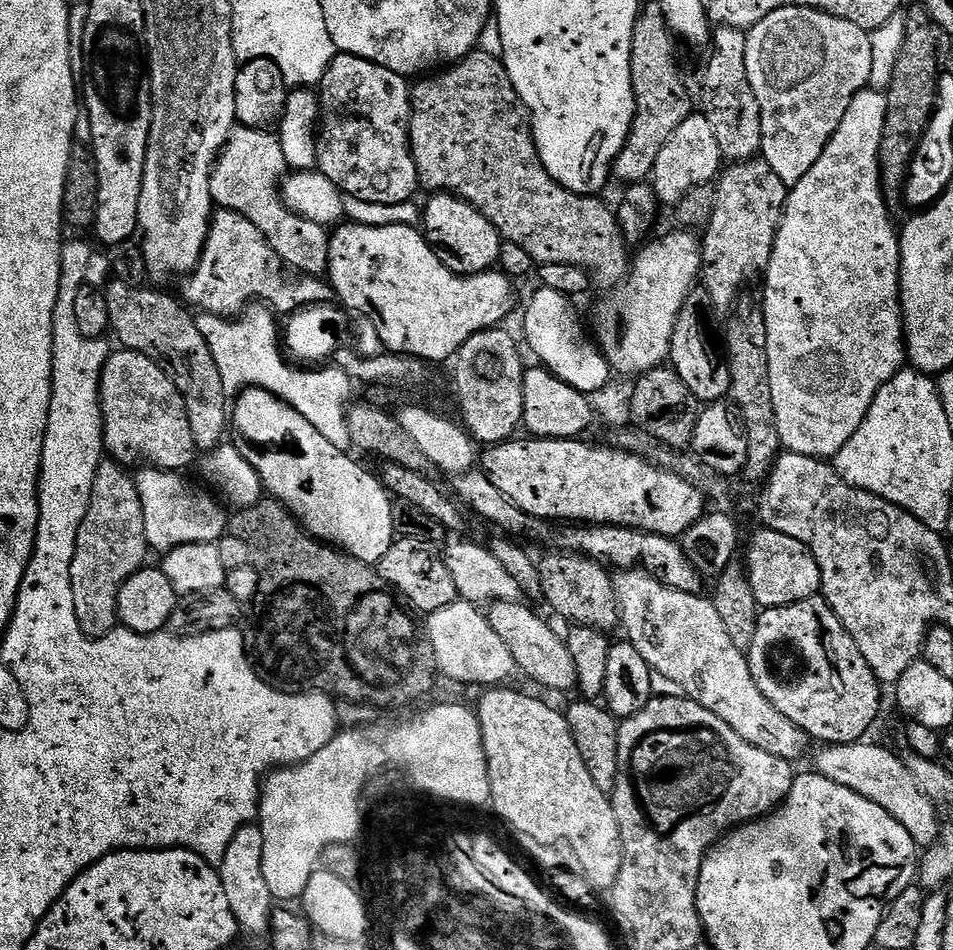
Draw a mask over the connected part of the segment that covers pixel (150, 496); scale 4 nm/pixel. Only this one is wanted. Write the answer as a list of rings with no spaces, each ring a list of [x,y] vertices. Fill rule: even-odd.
[[[144,466],[140,470],[134,479],[142,498],[146,542],[153,553],[167,554],[187,544],[210,544],[229,531],[229,513],[224,513],[225,505],[207,487],[199,488],[184,477],[187,475],[169,472],[166,468]]]

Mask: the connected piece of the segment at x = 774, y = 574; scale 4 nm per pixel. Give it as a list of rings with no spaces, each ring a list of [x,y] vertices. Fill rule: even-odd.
[[[761,527],[748,544],[748,581],[761,609],[781,608],[802,602],[820,592],[820,571],[814,554],[802,542]]]

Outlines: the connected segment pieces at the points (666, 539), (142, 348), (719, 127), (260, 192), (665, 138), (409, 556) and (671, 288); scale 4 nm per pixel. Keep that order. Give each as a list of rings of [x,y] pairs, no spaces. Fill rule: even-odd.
[[[483,470],[462,472],[453,480],[456,481],[453,482],[451,491],[455,493],[459,503],[469,513],[477,512],[482,519],[502,528],[506,531],[503,533],[509,534],[511,537],[516,538],[518,534],[526,534],[535,536],[538,540],[548,540],[552,536],[551,547],[553,549],[562,552],[578,552],[612,570],[641,569],[658,582],[662,582],[674,590],[697,594],[705,591],[703,589],[706,584],[705,577],[701,576],[698,569],[689,562],[688,554],[679,539],[653,532],[643,532],[637,528],[621,528],[619,524],[593,526],[583,522],[568,522],[563,526],[553,527],[549,521],[539,520],[537,516],[526,514],[526,510],[522,510],[522,506],[514,506],[514,502],[510,498],[506,498],[506,494],[502,494],[502,490],[498,490],[498,486],[494,486],[494,482],[490,482],[490,478]]]
[[[113,279],[112,285],[106,288],[108,297],[108,313],[110,328],[121,340],[123,347],[129,352],[137,352],[150,358],[178,386],[178,394],[182,394],[182,402],[186,406],[186,414],[190,418],[190,434],[194,434],[194,442],[201,453],[207,454],[225,443],[230,432],[230,396],[222,386],[222,374],[218,374],[218,362],[214,362],[214,354],[210,354],[210,346],[206,346],[206,338],[202,330],[198,330],[196,316],[179,299],[167,296],[164,292],[155,292],[152,286],[135,288],[126,286],[122,281]]]
[[[717,27],[710,36],[712,57],[704,72],[704,108],[702,114],[714,126],[718,138],[718,150],[728,162],[750,160],[760,156],[762,142],[762,114],[758,98],[750,86],[746,74],[747,35],[739,28]],[[717,31],[717,32],[716,32]]]
[[[237,126],[233,128],[231,136],[228,137],[228,143],[225,144],[224,151],[220,153],[216,166],[212,170],[212,198],[221,209],[241,212],[243,216],[250,218],[250,222],[254,222],[254,226],[262,230],[268,245],[276,251],[289,269],[299,270],[305,276],[320,278],[328,271],[330,232],[325,225],[315,224],[302,218],[285,204],[282,181],[285,179],[287,168],[288,163],[282,154],[280,141],[271,131]]]
[[[645,3],[640,9],[640,15],[636,17],[632,45],[630,46],[630,78],[634,90],[634,102],[636,113],[634,122],[630,126],[630,134],[626,138],[626,146],[618,154],[618,158],[612,164],[612,176],[621,180],[621,185],[643,184],[651,177],[654,170],[654,162],[658,162],[658,154],[666,142],[670,142],[674,130],[686,122],[688,116],[693,115],[692,96],[680,77],[680,68],[676,65],[676,44],[672,28],[668,25],[668,19],[664,13],[663,3]]]
[[[405,536],[393,539],[390,550],[386,550],[386,554],[380,559],[378,571],[389,586],[405,601],[408,599],[418,611],[424,612],[423,614],[442,610],[442,606],[450,606],[458,598],[456,583],[446,566],[443,551],[433,541],[415,540]]]
[[[675,230],[668,232],[661,240],[653,239],[645,243],[635,253],[626,279],[619,286],[611,289],[610,294],[596,308],[596,334],[599,349],[604,353],[613,373],[621,372],[624,376],[635,378],[644,372],[661,367],[669,359],[668,347],[674,334],[676,315],[682,310],[682,302],[697,287],[702,266],[702,240],[695,231]]]

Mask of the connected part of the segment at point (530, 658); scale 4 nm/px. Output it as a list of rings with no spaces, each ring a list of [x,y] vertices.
[[[497,600],[487,609],[486,615],[498,638],[506,642],[506,650],[514,654],[514,662],[521,673],[524,671],[534,683],[552,692],[568,692],[576,688],[576,667],[574,658],[570,658],[567,639],[561,633],[559,636],[538,613],[531,612],[524,602]]]

